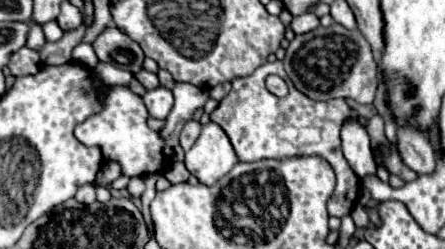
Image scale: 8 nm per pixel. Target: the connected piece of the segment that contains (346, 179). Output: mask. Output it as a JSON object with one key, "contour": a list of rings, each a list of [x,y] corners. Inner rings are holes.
{"contour":[[[275,61],[275,63],[265,63],[261,67],[257,67],[251,75],[247,77],[239,77],[231,83],[231,91],[225,99],[221,99],[219,107],[211,113],[211,121],[219,123],[223,127],[223,131],[227,133],[227,137],[231,139],[231,145],[239,157],[239,161],[243,163],[253,163],[253,161],[261,161],[261,159],[283,159],[283,157],[293,157],[299,153],[317,153],[321,157],[325,157],[331,167],[337,173],[337,187],[331,195],[331,199],[327,201],[327,213],[331,217],[343,217],[349,215],[351,209],[357,203],[359,197],[359,189],[361,189],[361,181],[355,175],[355,171],[349,167],[349,163],[345,161],[343,153],[341,153],[341,139],[339,139],[339,129],[343,125],[345,119],[353,117],[355,111],[345,103],[345,99],[329,99],[329,101],[313,101],[307,95],[303,95],[301,91],[297,91],[291,83],[291,79],[287,77],[283,63]],[[269,73],[275,73],[279,77],[285,79],[285,83],[289,85],[289,95],[285,99],[275,97],[273,93],[267,91],[265,87],[265,77]],[[285,125],[293,125],[293,127],[317,127],[321,129],[321,139],[313,145],[301,145],[295,147],[293,143],[281,139],[281,129]]]}

